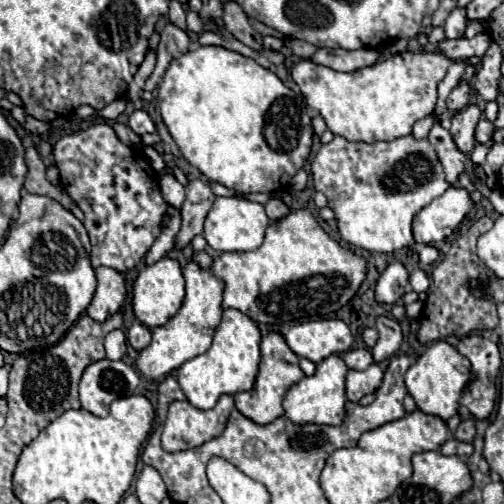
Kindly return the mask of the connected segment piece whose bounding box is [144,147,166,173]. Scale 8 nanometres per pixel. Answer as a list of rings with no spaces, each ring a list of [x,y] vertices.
[[[144,147],[144,153],[146,153],[146,157],[148,157],[148,161],[150,161],[150,165],[160,173],[166,165],[164,165],[164,161],[162,161],[162,155],[154,149],[154,147]]]

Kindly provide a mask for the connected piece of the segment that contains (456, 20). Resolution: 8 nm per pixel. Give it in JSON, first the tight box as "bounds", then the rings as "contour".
{"bounds":[444,7,468,39],"contour":[[[454,7],[454,11],[448,15],[448,19],[446,19],[446,23],[444,23],[446,37],[448,37],[448,39],[462,37],[462,35],[464,35],[464,29],[466,29],[466,23],[468,23],[466,9],[462,9],[462,7]]]}

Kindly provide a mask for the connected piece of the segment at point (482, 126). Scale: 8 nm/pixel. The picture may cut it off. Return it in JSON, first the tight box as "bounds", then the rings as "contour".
{"bounds":[476,117,494,143],"contour":[[[482,117],[478,121],[478,125],[476,125],[476,141],[478,143],[486,143],[492,137],[492,133],[494,133],[494,125],[488,119]]]}

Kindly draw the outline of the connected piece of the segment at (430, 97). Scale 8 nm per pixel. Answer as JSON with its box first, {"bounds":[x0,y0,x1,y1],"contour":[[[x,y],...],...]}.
{"bounds":[292,51,452,143],"contour":[[[406,51],[352,73],[338,73],[306,59],[294,65],[292,77],[308,99],[308,107],[324,117],[334,135],[342,135],[350,141],[374,143],[410,135],[416,121],[434,113],[438,99],[436,87],[444,79],[450,63],[452,61],[440,57],[440,53]]]}

